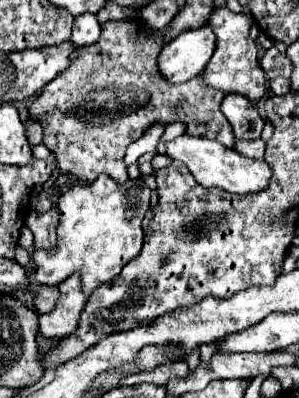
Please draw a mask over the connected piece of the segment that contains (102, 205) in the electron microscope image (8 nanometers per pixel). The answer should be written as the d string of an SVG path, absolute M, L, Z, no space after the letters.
M101 174L93 184L77 184L67 190L57 202L61 210L57 246L51 250L33 250L31 258L37 266L35 282L41 286L59 286L71 274L79 274L81 290L87 296L97 286L111 282L141 252L141 222L149 210L149 194L151 190L143 180L117 184L107 174Z

